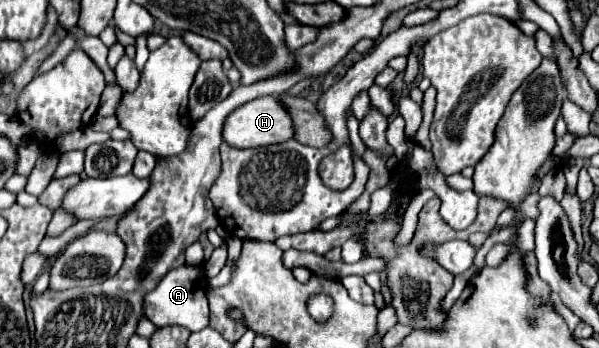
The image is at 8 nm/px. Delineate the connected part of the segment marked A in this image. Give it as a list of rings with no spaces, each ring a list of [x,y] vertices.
[[[180,266],[168,272],[158,286],[144,296],[144,316],[160,326],[184,326],[190,332],[198,332],[208,326],[208,304],[206,304],[206,276],[204,268],[198,266]]]

